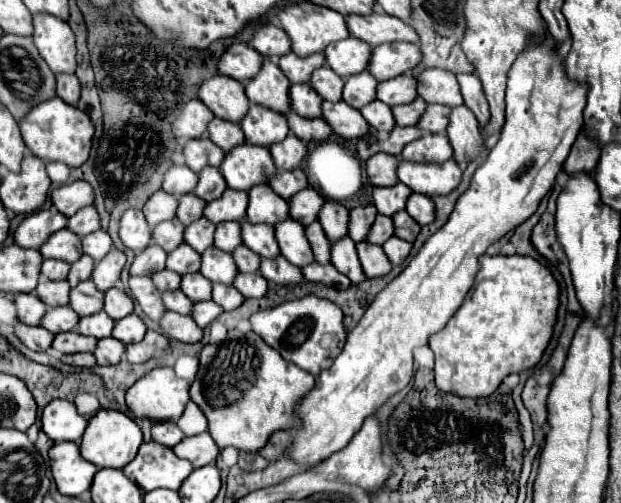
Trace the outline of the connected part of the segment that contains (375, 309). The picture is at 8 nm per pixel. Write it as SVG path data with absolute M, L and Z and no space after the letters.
M548 33L542 41L530 39L530 45L516 57L514 65L508 71L506 123L500 131L498 143L490 149L486 161L476 169L470 187L460 195L448 223L442 229L438 229L422 245L418 255L412 257L408 267L376 295L364 317L348 333L342 353L336 357L330 369L322 371L320 387L312 389L300 401L298 415L304 423L298 429L298 435L294 437L286 455L290 455L296 463L302 465L314 465L328 459L332 453L348 445L348 441L354 437L354 433L360 429L368 415L372 415L386 399L390 399L410 383L414 375L412 351L416 347L426 345L428 337L440 331L462 305L480 269L478 257L484 255L486 249L498 239L502 239L508 231L524 223L538 209L540 199L552 189L556 175L562 171L562 165L582 129L584 101L584 85L568 81L568 73L564 73L560 45L550 41Z

